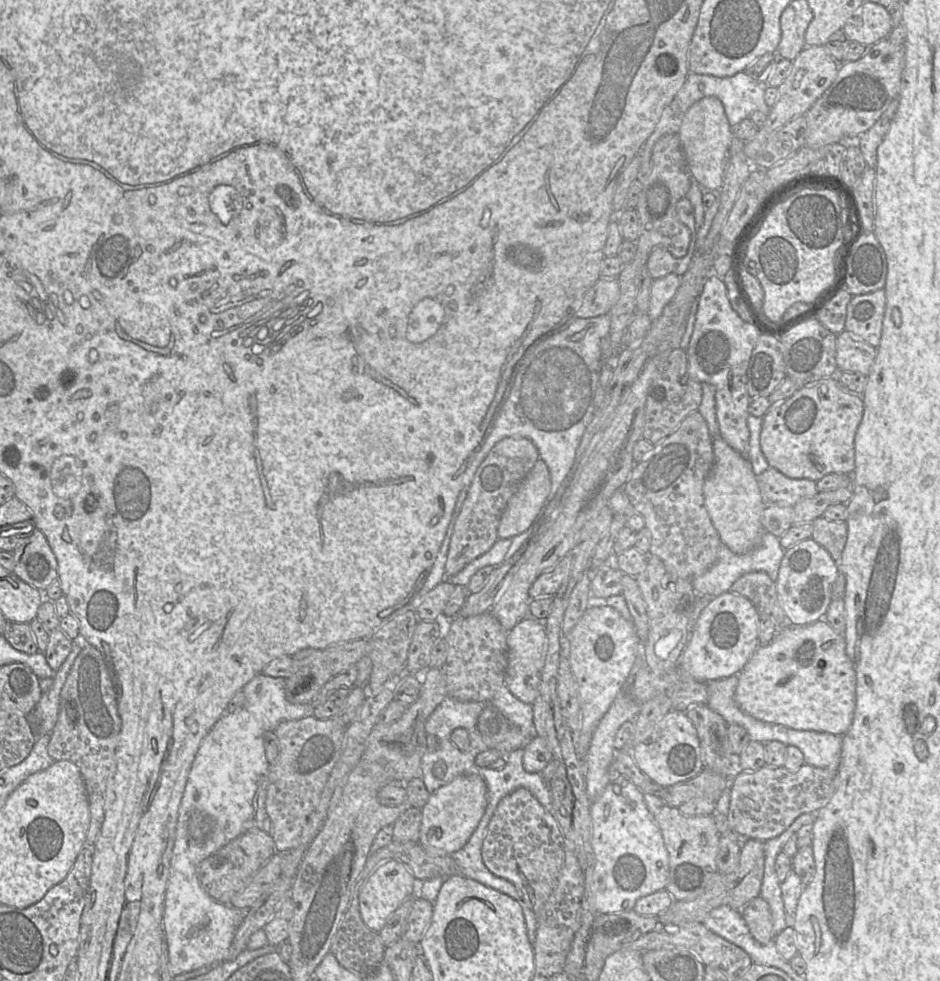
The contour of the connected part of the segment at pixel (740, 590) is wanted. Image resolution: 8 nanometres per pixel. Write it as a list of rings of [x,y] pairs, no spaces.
[[[750,572],[742,575],[732,585],[731,591],[749,599],[760,615],[769,616],[780,628],[789,625],[778,600],[776,583],[765,572]]]

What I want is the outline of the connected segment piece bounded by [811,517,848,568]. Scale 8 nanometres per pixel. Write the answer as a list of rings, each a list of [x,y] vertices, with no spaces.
[[[819,517],[811,525],[812,538],[830,553],[839,568],[842,552],[847,542],[846,523]]]

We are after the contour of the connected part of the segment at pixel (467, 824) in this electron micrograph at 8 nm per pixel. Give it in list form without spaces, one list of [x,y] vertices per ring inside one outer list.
[[[478,775],[458,776],[450,784],[430,794],[426,805],[421,809],[421,826],[418,843],[433,856],[447,856],[462,849],[485,815],[487,808],[487,786]]]

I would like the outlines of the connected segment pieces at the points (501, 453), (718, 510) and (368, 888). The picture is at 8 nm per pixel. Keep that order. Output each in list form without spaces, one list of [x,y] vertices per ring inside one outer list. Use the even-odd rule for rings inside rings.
[[[508,437],[497,442],[477,466],[470,483],[457,499],[450,525],[454,525],[445,563],[446,579],[489,551],[499,539],[498,527],[509,500],[534,467],[540,455],[534,443],[523,437]]]
[[[720,435],[713,437],[714,465],[704,487],[704,502],[721,542],[736,554],[756,547],[764,531],[761,515],[765,499],[750,461],[734,450]]]
[[[388,860],[380,864],[376,870],[362,883],[359,890],[359,910],[364,923],[374,932],[380,932],[391,914],[407,899],[415,895],[415,881],[411,871],[400,861]]]

